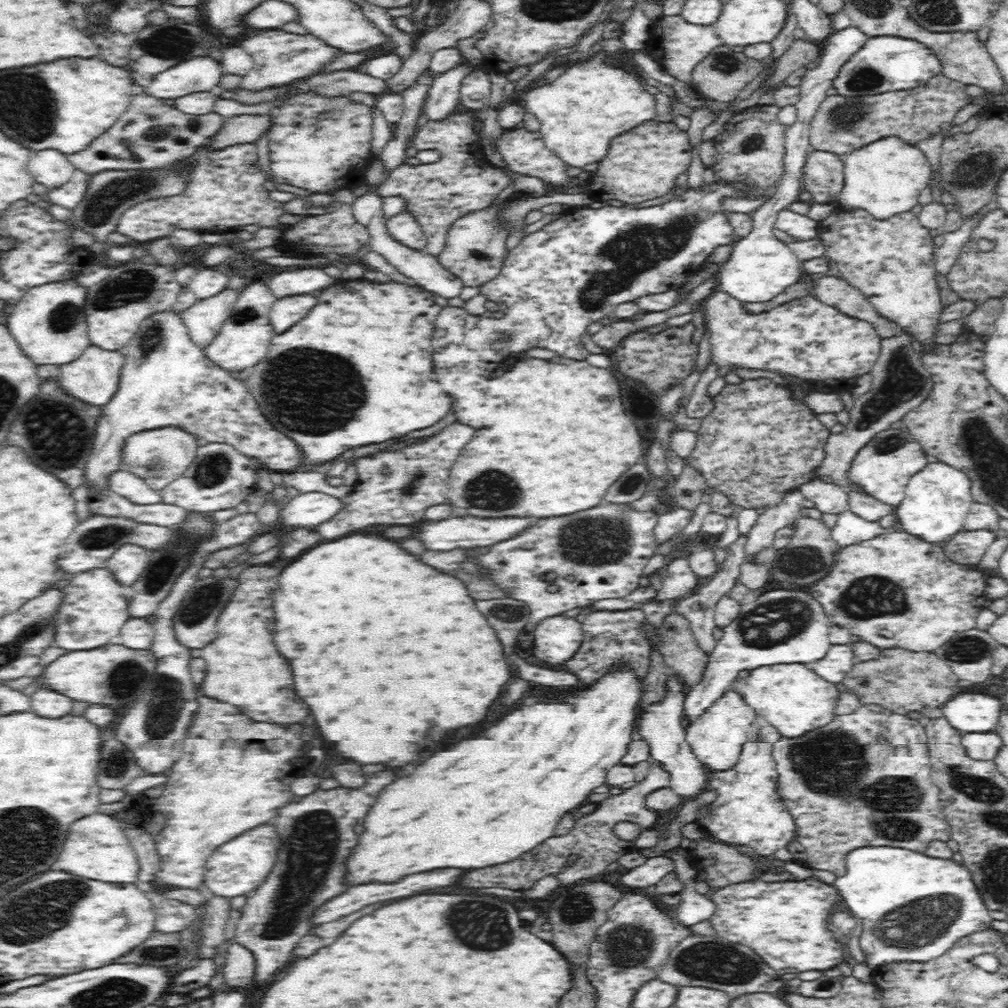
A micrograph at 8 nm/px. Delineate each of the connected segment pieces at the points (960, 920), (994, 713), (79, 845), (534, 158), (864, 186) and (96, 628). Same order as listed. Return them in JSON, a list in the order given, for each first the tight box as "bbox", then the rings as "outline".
[{"bbox":[832,846,992,968],"outline":[[[864,846],[855,848],[846,857],[845,874],[832,885],[850,909],[849,913],[860,920],[862,936],[860,946],[866,954],[870,968],[888,962],[928,962],[938,958],[969,934],[984,931],[992,922],[990,910],[978,895],[970,871],[953,859],[938,859],[891,846]]]},{"bbox":[941,694,1004,733],"outline":[[[958,694],[941,708],[943,716],[960,733],[994,731],[1004,710],[995,694]]]},{"bbox":[52,814,140,886],"outline":[[[94,814],[82,818],[72,826],[68,842],[64,844],[52,870],[62,870],[68,874],[84,876],[91,881],[108,883],[114,886],[134,884],[140,878],[140,865],[133,846],[120,828],[121,824],[112,816]]]},{"bbox":[498,127,569,189],"outline":[[[522,127],[512,132],[502,132],[498,140],[498,151],[503,156],[509,170],[520,174],[536,176],[556,188],[569,189],[568,166],[560,162],[544,144],[540,133]]]},{"bbox":[837,137,932,221],"outline":[[[898,137],[881,138],[854,152],[840,156],[843,162],[844,186],[837,196],[838,209],[864,210],[877,221],[912,211],[919,204],[920,192],[932,181],[931,164],[918,147],[910,146]]]},{"bbox":[54,567,130,651],"outline":[[[104,567],[76,574],[64,584],[63,603],[55,616],[56,638],[54,646],[67,651],[97,649],[111,643],[111,639],[120,634],[123,624],[130,619],[128,615],[127,589],[112,573]]]}]

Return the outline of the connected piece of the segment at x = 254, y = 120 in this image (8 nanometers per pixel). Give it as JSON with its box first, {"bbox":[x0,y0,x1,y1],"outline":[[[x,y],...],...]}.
{"bbox":[210,115,270,148],"outline":[[[234,115],[228,117],[221,129],[210,139],[213,148],[226,148],[230,144],[244,142],[255,143],[270,126],[270,116],[265,115]]]}

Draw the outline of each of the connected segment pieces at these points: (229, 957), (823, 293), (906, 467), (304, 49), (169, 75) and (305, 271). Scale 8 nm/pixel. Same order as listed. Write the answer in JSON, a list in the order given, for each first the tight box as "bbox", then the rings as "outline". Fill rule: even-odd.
[{"bbox":[222,943,255,988],"outline":[[[234,943],[226,948],[226,964],[222,968],[223,987],[242,988],[252,984],[255,976],[254,955],[244,946]]]},{"bbox":[812,275,898,339],"outline":[[[834,275],[819,278],[812,288],[812,294],[820,302],[838,308],[842,314],[869,322],[882,339],[896,334],[898,325],[882,317],[860,289],[842,278]]]},{"bbox":[849,429,928,508],"outline":[[[907,429],[884,430],[884,434],[876,434],[872,442],[868,442],[856,453],[849,479],[851,484],[855,482],[861,486],[866,494],[895,508],[902,502],[910,478],[928,466],[926,455],[921,444],[909,434]]]},{"bbox":[238,29,341,93],"outline":[[[282,29],[264,30],[258,36],[242,40],[238,46],[247,50],[253,59],[252,70],[242,77],[238,88],[252,93],[288,86],[304,79],[324,69],[341,54],[338,49],[326,49],[323,42],[310,33],[307,35],[290,34]]]},{"bbox":[146,56,222,103],"outline":[[[208,56],[192,58],[153,77],[146,92],[167,103],[192,93],[216,92],[222,70],[220,64]]]},{"bbox":[266,265,336,300],"outline":[[[322,265],[294,267],[294,270],[282,270],[274,274],[266,287],[272,291],[276,300],[294,295],[312,294],[324,290],[336,279],[322,271]]]}]

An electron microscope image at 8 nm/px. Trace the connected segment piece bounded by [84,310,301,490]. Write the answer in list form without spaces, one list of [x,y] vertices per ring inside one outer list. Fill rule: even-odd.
[[[166,311],[163,313],[153,314],[151,317],[142,321],[140,330],[135,334],[135,337],[126,345],[123,346],[119,352],[124,355],[124,364],[120,373],[117,394],[102,408],[100,418],[98,418],[98,424],[94,426],[96,434],[94,434],[94,440],[92,444],[92,452],[89,454],[88,461],[84,464],[84,484],[86,483],[90,490],[104,490],[109,488],[109,477],[118,471],[124,471],[122,469],[122,458],[124,443],[132,436],[140,432],[146,432],[150,430],[160,430],[162,428],[178,428],[192,434],[196,438],[204,438],[206,442],[221,442],[233,446],[237,451],[240,451],[244,456],[250,457],[260,467],[265,467],[269,471],[276,472],[291,472],[296,471],[296,468],[301,464],[300,449],[296,447],[296,443],[282,432],[277,432],[269,420],[262,415],[259,410],[256,400],[250,395],[250,392],[246,390],[246,386],[232,377],[230,373],[223,371],[220,367],[212,364],[212,361],[206,358],[203,353],[203,349],[194,344],[194,341],[188,335],[188,329],[182,322],[181,313],[172,311]]]

